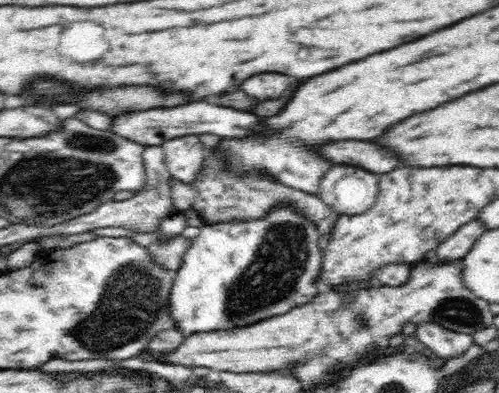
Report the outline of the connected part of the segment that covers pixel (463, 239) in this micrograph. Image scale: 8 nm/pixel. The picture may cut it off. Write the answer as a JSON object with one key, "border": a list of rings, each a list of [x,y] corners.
{"border":[[[473,220],[461,226],[451,236],[448,236],[436,249],[436,262],[448,264],[453,260],[462,260],[469,252],[478,236],[483,234],[483,225]]]}

